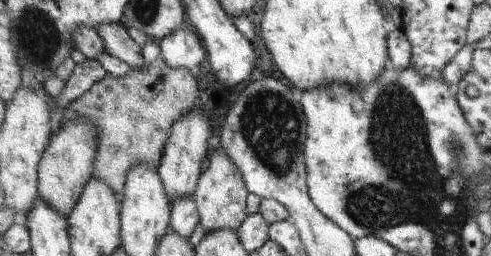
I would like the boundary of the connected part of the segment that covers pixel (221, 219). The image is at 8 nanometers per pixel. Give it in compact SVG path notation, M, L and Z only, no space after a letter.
M222 148L214 150L208 159L209 167L203 172L203 176L200 177L199 186L195 192L195 199L197 200L201 218L200 224L202 224L205 233L218 229L238 231L247 218L246 198L250 196L243 174Z

